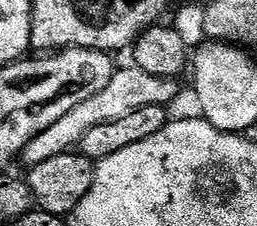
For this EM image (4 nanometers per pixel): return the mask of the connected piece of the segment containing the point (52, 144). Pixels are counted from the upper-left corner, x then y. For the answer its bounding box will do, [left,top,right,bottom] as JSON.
[22,64,177,168]

